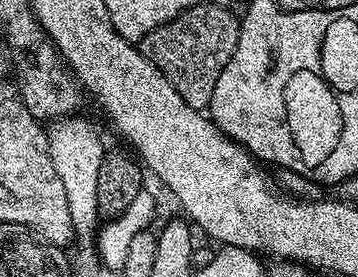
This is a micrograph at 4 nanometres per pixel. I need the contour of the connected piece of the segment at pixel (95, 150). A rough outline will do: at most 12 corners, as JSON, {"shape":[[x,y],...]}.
{"shape":[[82,116],[48,127],[71,224],[92,239],[106,147]]}

